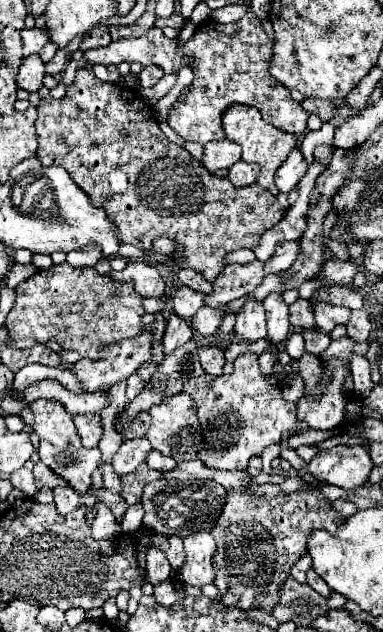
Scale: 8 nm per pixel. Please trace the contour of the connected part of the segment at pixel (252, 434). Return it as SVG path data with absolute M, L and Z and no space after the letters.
M252 351L240 353L238 359L234 361L234 373L232 375L200 375L194 379L188 379L184 385L184 393L190 393L192 399L198 405L198 417L204 423L204 441L206 445L200 447L198 459L206 463L212 469L246 469L248 461L264 451L264 447L272 443L280 443L284 431L292 431L294 435L300 435L308 429L308 425L298 419L296 415L296 405L292 401L286 401L282 395L282 389L272 385L268 377L262 375L258 355Z

